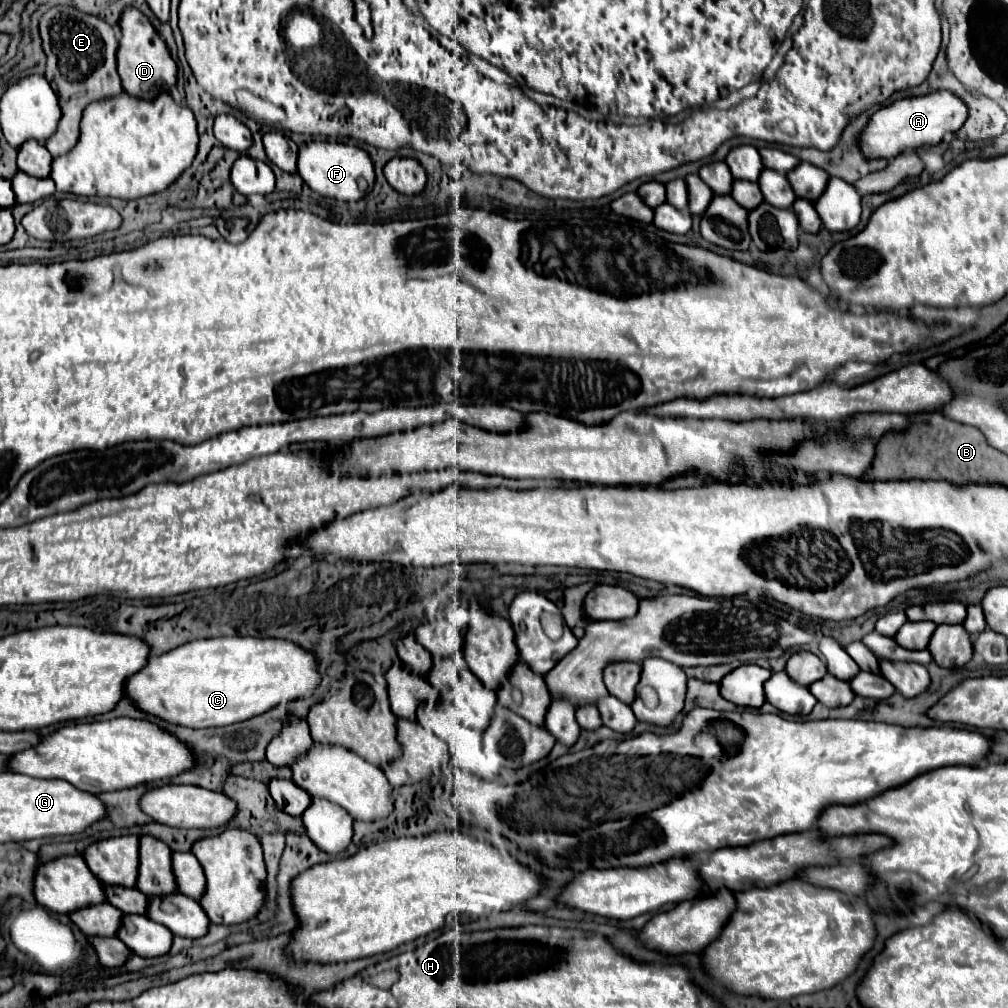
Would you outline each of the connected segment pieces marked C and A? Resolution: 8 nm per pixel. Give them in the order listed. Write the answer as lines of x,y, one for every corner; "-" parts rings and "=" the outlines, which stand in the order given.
223,636
195,640
167,654
151,656
147,666
127,680
127,696
133,698
141,710
155,714
167,722
183,724
189,728
211,728
245,722
249,718
261,716
263,712
269,712
279,704
301,700
303,696
313,694
323,684
323,680
325,674
321,670
317,656
291,640
=
931,92
917,98
905,98
877,110
861,132
863,154
869,158
895,158
903,148
919,148
923,144
941,142
945,132
959,130
967,120
967,106
951,92

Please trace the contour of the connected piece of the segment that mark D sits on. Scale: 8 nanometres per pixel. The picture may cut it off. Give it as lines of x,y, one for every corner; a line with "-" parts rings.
127,8
119,24
123,36
117,50
117,70
123,82
123,90
141,100
151,100
163,92
169,92
177,84
177,64
151,22
137,8

